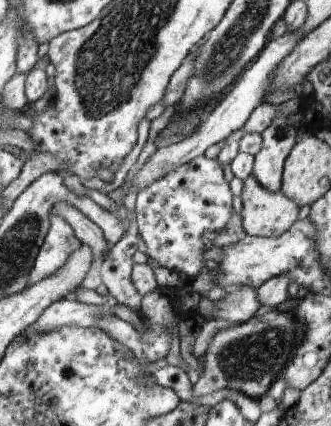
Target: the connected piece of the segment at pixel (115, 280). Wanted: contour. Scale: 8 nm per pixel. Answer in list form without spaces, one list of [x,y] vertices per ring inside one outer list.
[[[124,241],[117,243],[111,249],[109,257],[102,262],[99,271],[109,294],[116,298],[117,303],[130,307],[139,317],[145,319],[140,307],[143,295],[131,280],[131,269],[134,265],[132,255],[136,249],[136,245],[126,245]]]

